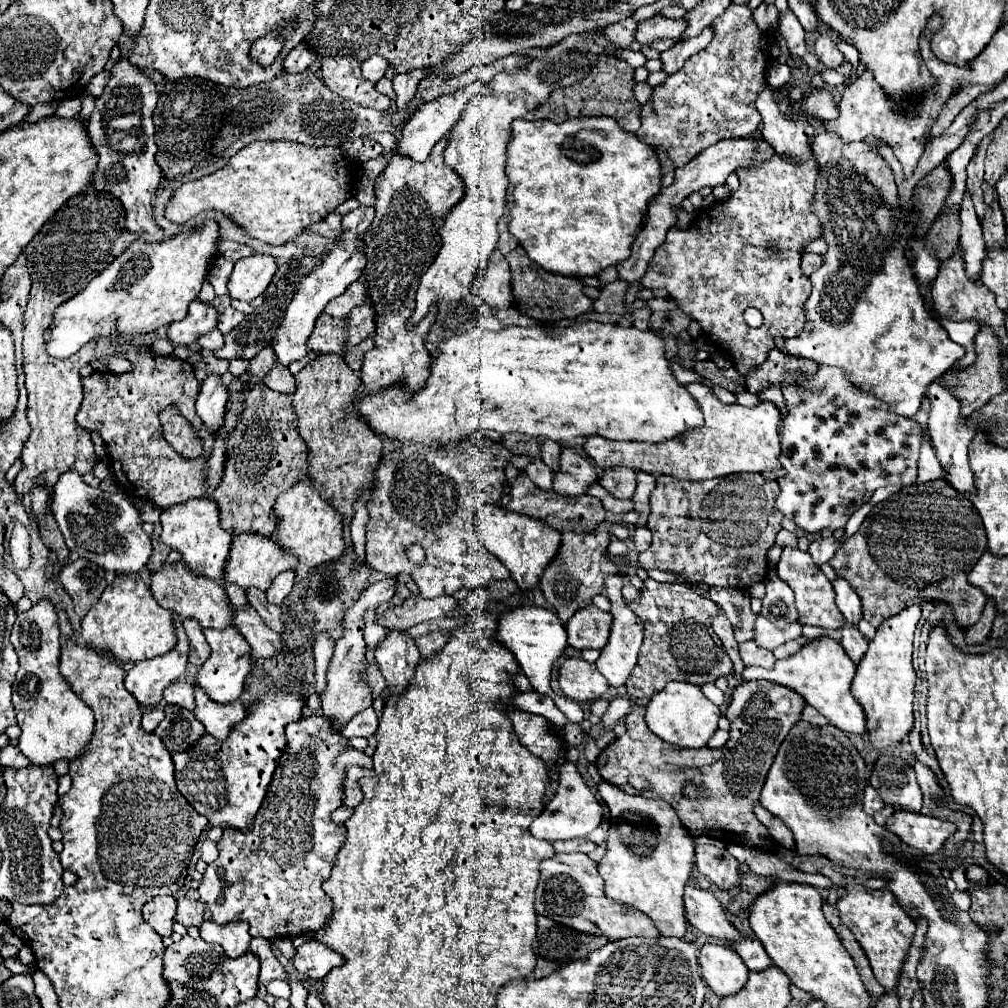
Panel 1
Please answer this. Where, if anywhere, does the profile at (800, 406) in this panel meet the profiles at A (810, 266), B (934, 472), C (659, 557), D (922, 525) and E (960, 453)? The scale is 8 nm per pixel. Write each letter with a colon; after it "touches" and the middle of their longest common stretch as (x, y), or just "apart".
A: apart
B: touches (919, 457)
C: touches (776, 497)
D: touches (907, 485)
E: touches (927, 435)

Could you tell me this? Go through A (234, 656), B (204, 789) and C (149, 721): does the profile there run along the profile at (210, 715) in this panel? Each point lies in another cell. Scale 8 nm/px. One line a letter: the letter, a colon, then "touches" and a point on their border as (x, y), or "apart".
A: touches (210, 697)
B: touches (229, 733)
C: apart

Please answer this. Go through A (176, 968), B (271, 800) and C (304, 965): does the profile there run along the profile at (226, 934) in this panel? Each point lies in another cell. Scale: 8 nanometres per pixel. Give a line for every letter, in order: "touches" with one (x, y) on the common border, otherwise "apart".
A: touches (216, 944)
B: touches (232, 922)
C: apart

